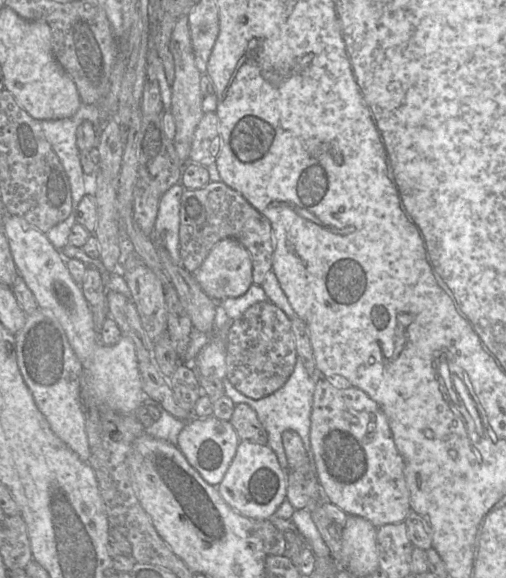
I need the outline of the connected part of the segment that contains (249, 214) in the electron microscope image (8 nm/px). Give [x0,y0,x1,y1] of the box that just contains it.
[180,181,274,285]

